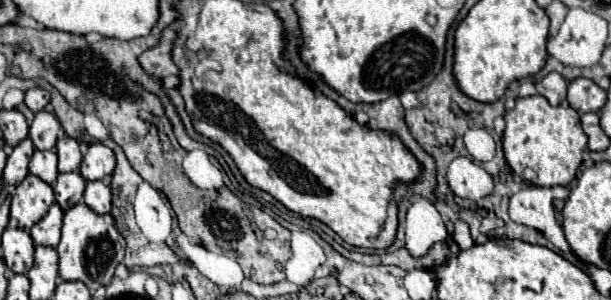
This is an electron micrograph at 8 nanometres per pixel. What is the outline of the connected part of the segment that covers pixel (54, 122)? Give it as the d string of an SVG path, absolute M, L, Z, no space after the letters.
M40 111L40 113L36 113L36 117L30 125L28 137L32 139L36 149L48 151L48 149L54 149L58 133L60 133L60 123L58 123L58 119L54 119L54 113Z

